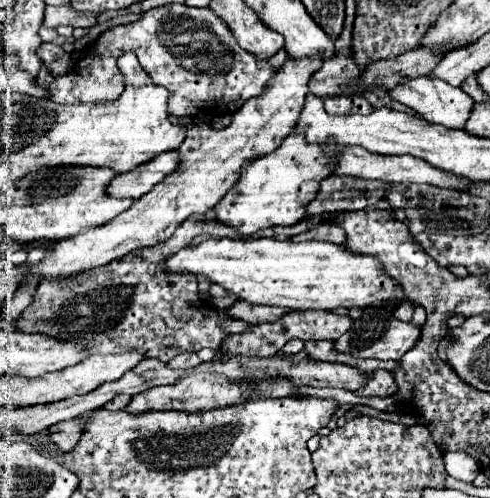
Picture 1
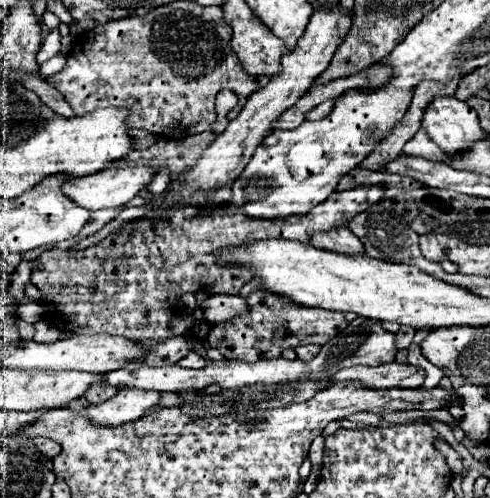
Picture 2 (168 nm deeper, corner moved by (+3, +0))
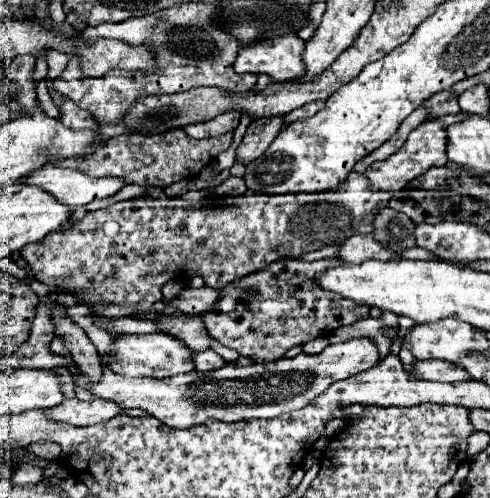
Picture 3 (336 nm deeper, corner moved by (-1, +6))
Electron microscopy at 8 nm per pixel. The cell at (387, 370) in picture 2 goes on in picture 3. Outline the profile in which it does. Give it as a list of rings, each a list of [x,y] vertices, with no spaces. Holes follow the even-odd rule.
[[[427,359],[427,361],[413,361],[411,377],[417,379],[431,379],[431,381],[465,381],[471,379],[469,373],[457,365],[451,365],[447,361],[439,361],[439,359]]]

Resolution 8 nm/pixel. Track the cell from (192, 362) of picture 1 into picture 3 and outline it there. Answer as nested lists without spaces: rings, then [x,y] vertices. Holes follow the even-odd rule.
[[[211,349],[195,353],[193,361],[195,361],[195,369],[197,371],[211,371],[211,369],[219,369],[219,367],[225,365],[225,361],[215,351],[211,351]]]

